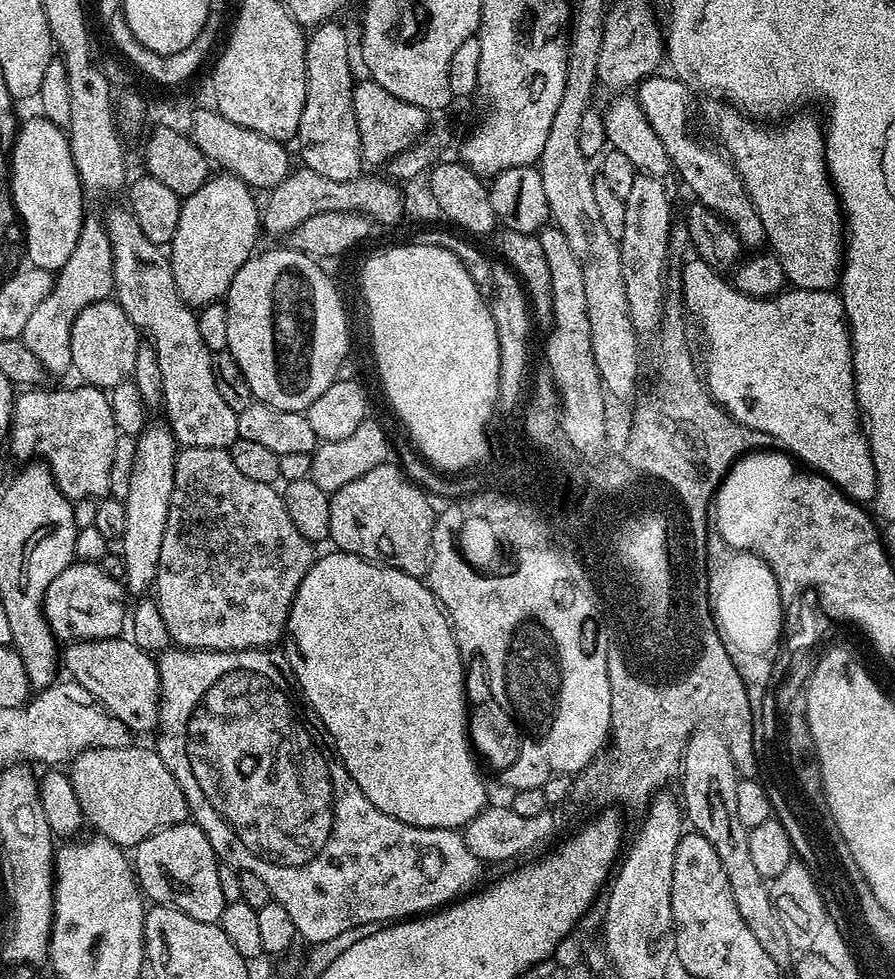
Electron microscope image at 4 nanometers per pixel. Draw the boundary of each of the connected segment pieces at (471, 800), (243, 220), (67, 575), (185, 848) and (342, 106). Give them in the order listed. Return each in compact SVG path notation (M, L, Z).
M331 551L321 560L320 557L313 559L306 578L302 578L302 586L298 586L298 594L294 594L294 602L290 606L288 627L282 641L282 651L288 657L292 672L300 684L300 690L308 699L309 706L324 723L324 728L332 739L332 745L336 747L336 753L346 766L350 778L358 782L358 790L362 790L362 794L366 794L366 798L370 798L370 802L374 802L374 806L378 806L382 814L398 818L410 826L463 829L489 801L488 788L484 785L483 774L480 773L481 765L469 743L470 701L464 697L464 660L460 657L462 649L452 633L448 615L421 577L411 576L397 568L385 568L382 564L374 564L371 560L363 560L361 556L349 552Z
M221 171L220 176L212 176L204 185L193 187L189 196L183 197L178 218L178 230L174 230L176 256L236 256L236 269L242 266L257 251L256 235L262 232L262 208L254 197L253 189L246 182L227 171Z
M73 562L48 586L42 611L55 637L62 642L71 642L76 641L76 608L88 612L90 618L100 618L100 626L126 626L124 598L125 585L120 580L110 578L110 574L100 569L99 563Z
M185 822L159 828L136 845L134 855L134 871L141 893L152 904L168 904L190 914L190 918L198 918L198 922L219 924L225 907L222 886L218 886L220 864L199 826Z
M337 22L315 25L306 46L306 106L302 106L304 124L298 122L295 139L301 136L356 136L354 118L352 64L348 61L348 36Z

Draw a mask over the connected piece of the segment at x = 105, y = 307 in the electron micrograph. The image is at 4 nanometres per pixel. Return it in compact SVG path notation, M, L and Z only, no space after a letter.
M115 299L94 302L74 318L74 326L70 330L70 354L75 375L80 375L85 385L105 390L131 380L134 358L138 358L141 343L141 333Z

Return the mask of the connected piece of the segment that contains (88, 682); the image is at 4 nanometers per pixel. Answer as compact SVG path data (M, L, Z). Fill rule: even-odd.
M116 637L116 648L96 648L96 672L76 672L71 679L78 682L84 690L90 691L96 700L112 716L118 718L130 732L139 734L139 732L151 733L158 725L158 712L160 706L160 688L159 688L159 665L157 661L141 647L138 647L129 637Z

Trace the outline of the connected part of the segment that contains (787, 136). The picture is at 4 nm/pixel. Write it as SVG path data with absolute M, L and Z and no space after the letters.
M716 102L713 104L716 104L716 105L714 105L713 108L709 110L708 120L710 123L713 124L714 127L717 128L718 131L720 131L720 136L722 139L724 139L724 144L722 143L723 151L726 153L728 159L732 161L732 164L734 165L734 167L738 170L738 174L740 175L740 177L742 178L742 182L746 186L746 194L750 194L750 198L752 199L752 201L754 202L754 206L758 210L758 218L762 218L762 226L766 230L766 238L768 239L767 247L770 249L771 255L776 256L778 258L778 262L782 262L782 270L784 271L785 281L787 281L787 283L791 285L792 288L805 288L806 290L822 290L823 292L827 292L829 290L835 289L837 285L839 285L839 282L840 282L840 270L844 263L844 253L846 251L846 221L844 219L844 214L840 206L840 200L839 198L836 197L836 190L835 188L832 187L832 178L828 174L828 164L826 163L826 161L824 161L825 129L822 127L821 121L819 124L819 122L816 121L815 118L812 116L793 115L791 118L788 118L788 119L793 118L793 120L788 120L785 122L785 124L778 125L777 128L767 128L767 126L764 125L767 123L757 122L755 119L749 118L747 115L741 114L739 111L737 111L737 109L729 106L727 103Z

